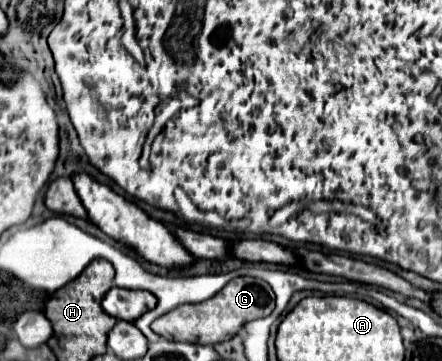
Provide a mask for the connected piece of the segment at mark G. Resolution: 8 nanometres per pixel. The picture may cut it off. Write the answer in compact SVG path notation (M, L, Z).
M234 278L228 286L224 286L214 298L200 304L178 306L172 312L160 316L152 322L152 330L168 340L178 342L196 342L196 344L218 344L234 338L246 322L256 318L264 318L274 310L274 292L272 288L258 278Z

